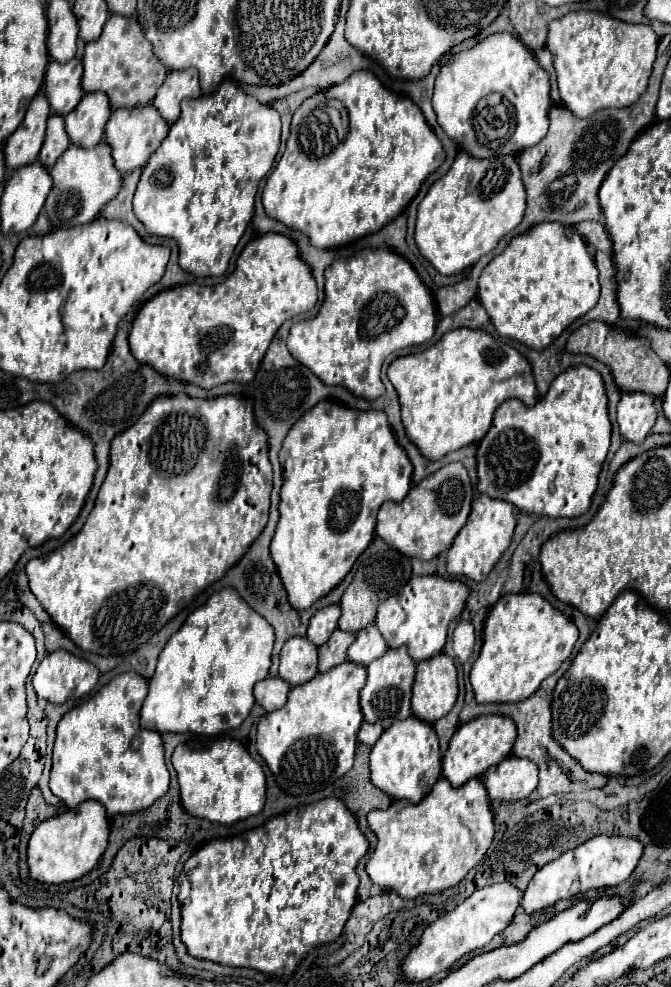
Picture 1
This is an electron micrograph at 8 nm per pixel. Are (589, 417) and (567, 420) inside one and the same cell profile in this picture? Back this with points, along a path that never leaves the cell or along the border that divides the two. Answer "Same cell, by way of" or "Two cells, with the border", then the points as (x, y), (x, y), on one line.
Same cell, by way of (573, 410)

